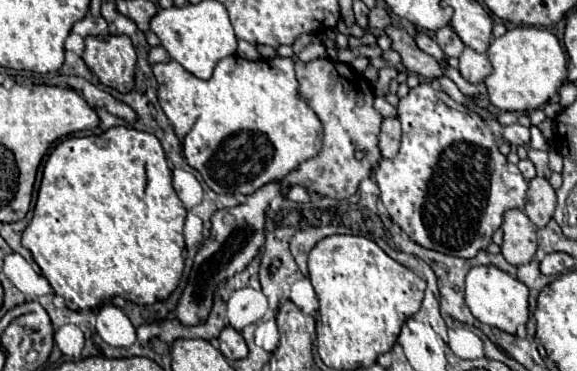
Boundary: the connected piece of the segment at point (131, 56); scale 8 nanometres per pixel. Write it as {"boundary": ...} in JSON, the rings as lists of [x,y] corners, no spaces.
{"boundary":[[[85,37],[83,61],[103,85],[117,89],[119,93],[129,93],[133,89],[137,55],[129,37]]]}

